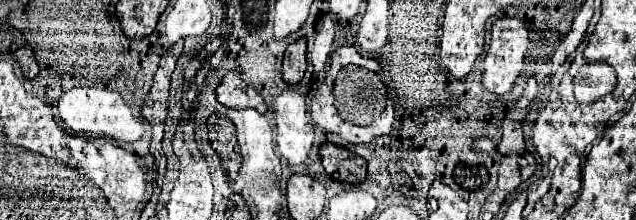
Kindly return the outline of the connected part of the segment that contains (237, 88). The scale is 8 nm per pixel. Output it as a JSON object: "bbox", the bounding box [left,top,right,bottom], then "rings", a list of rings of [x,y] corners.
{"bbox":[215,71,267,113],"rings":[[[229,71],[221,79],[215,93],[217,93],[217,101],[225,107],[231,107],[231,109],[253,107],[261,113],[267,113],[267,105],[265,105],[263,97],[257,93],[257,89],[253,89],[251,85],[245,85],[243,79],[239,77],[239,73],[235,73],[235,71]]]}

